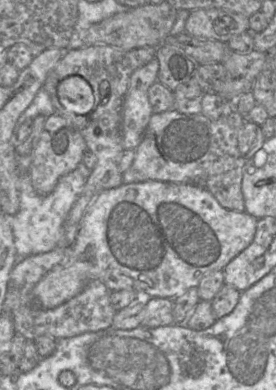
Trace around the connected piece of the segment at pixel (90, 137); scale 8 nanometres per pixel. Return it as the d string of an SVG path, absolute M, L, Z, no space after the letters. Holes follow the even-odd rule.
M93 45L77 49L66 49L60 61L48 74L43 88L49 94L56 112L77 127L86 142L87 151L91 151L97 158L96 165L91 170L83 191L66 217L61 245L57 248L65 250L74 244L84 214L101 192L117 188L123 184L122 174L118 170L118 163L124 150L121 130L124 98L129 88L132 73L153 60L156 50L157 47L122 50L109 45ZM74 75L86 79L93 89L95 105L93 110L87 115L77 115L66 110L58 97L60 83Z

